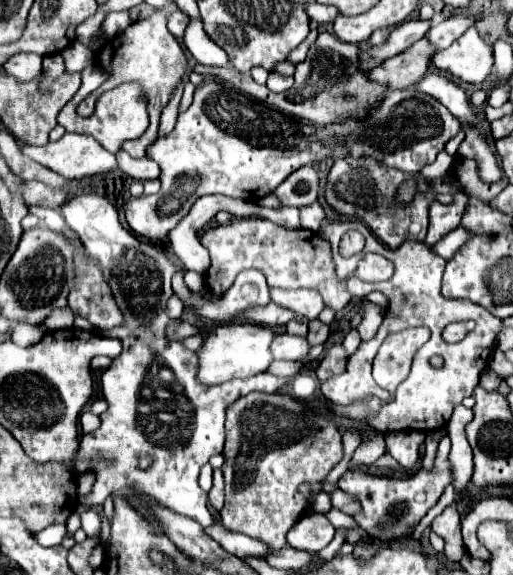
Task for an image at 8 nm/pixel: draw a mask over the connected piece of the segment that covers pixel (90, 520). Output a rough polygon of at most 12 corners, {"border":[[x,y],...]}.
{"border":[[94,510],[80,514],[88,536],[100,534],[100,518]]}

